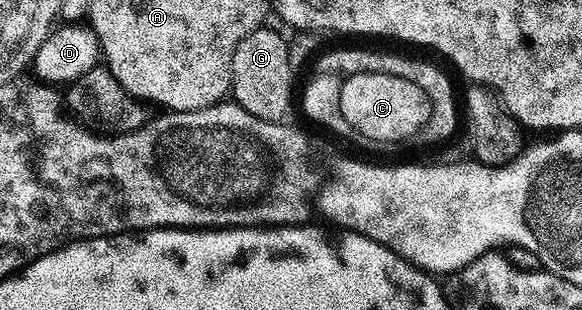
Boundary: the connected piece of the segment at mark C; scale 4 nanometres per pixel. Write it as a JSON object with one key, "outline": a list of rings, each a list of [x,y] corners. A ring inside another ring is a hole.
{"outline":[[[355,74],[341,81],[341,105],[343,118],[347,118],[354,133],[369,140],[382,140],[393,144],[396,140],[416,137],[431,114],[431,102],[415,82],[399,78],[395,74]]]}

